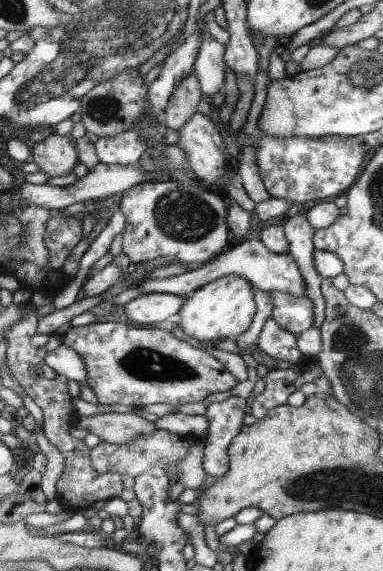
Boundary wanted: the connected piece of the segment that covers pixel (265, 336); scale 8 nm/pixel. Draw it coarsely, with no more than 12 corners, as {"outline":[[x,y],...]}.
{"outline":[[268,318],[258,347],[274,359],[299,363],[297,335]]}

